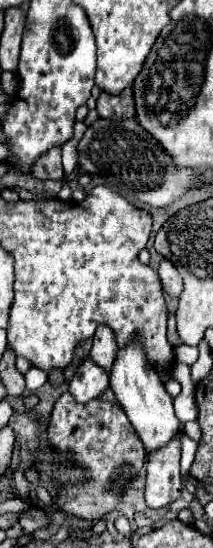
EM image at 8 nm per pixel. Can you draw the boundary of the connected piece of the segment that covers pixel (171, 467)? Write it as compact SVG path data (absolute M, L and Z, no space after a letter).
M172 439L160 451L148 455L144 499L150 509L168 507L180 497L180 441Z

